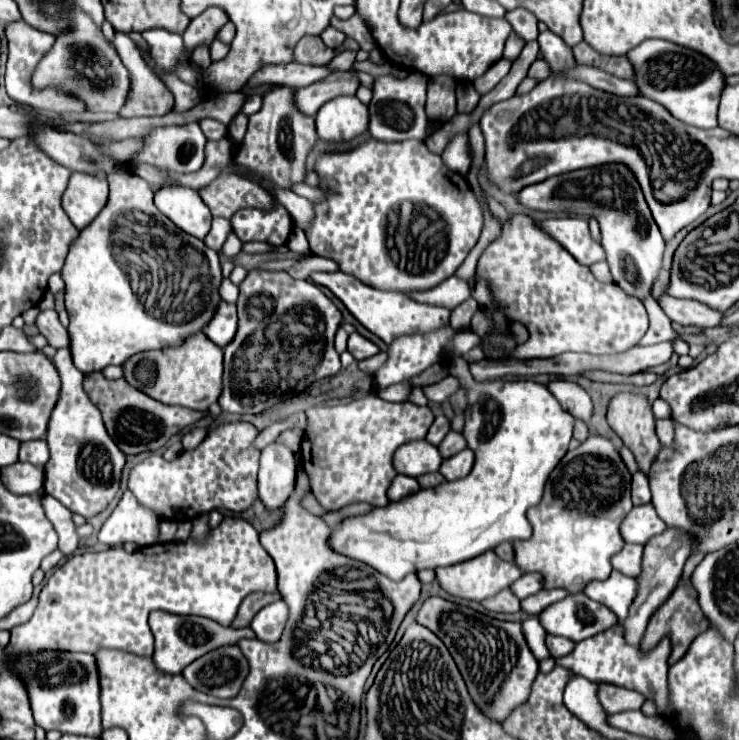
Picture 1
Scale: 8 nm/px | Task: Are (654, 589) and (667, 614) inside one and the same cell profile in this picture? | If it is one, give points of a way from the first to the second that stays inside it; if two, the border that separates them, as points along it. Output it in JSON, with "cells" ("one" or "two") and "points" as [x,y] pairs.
{"cells":"two","points":[[640,644],[651,616],[665,604],[669,596],[673,595],[673,592],[681,582]]}

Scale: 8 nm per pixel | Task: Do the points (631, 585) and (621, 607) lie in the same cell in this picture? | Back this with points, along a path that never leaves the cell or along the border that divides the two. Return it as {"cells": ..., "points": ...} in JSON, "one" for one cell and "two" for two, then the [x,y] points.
{"cells":"one","points":[[628,596]]}

